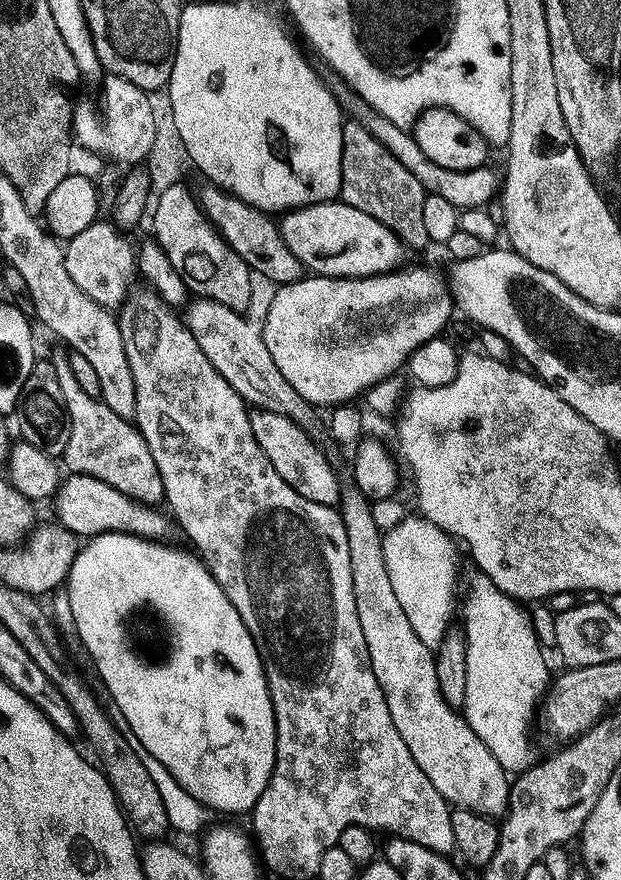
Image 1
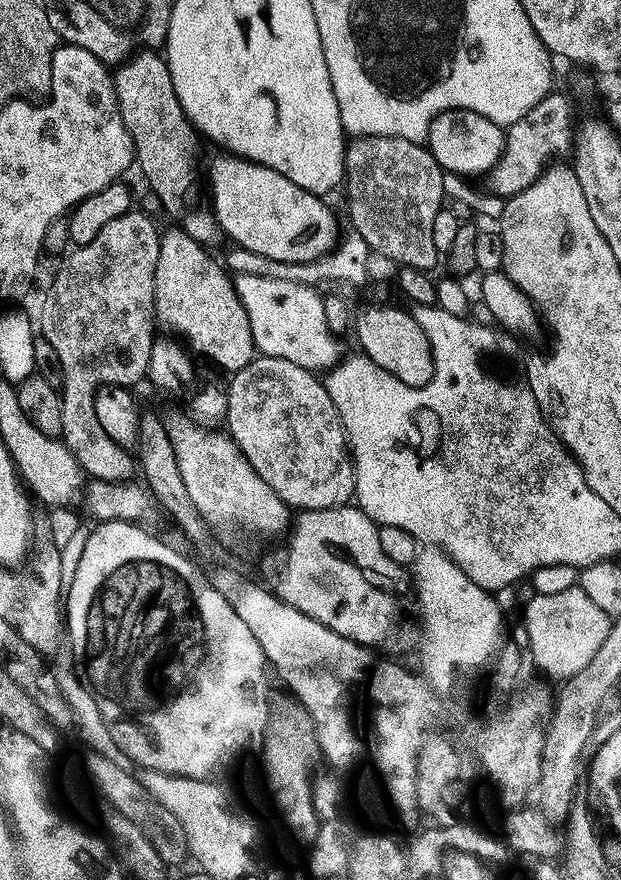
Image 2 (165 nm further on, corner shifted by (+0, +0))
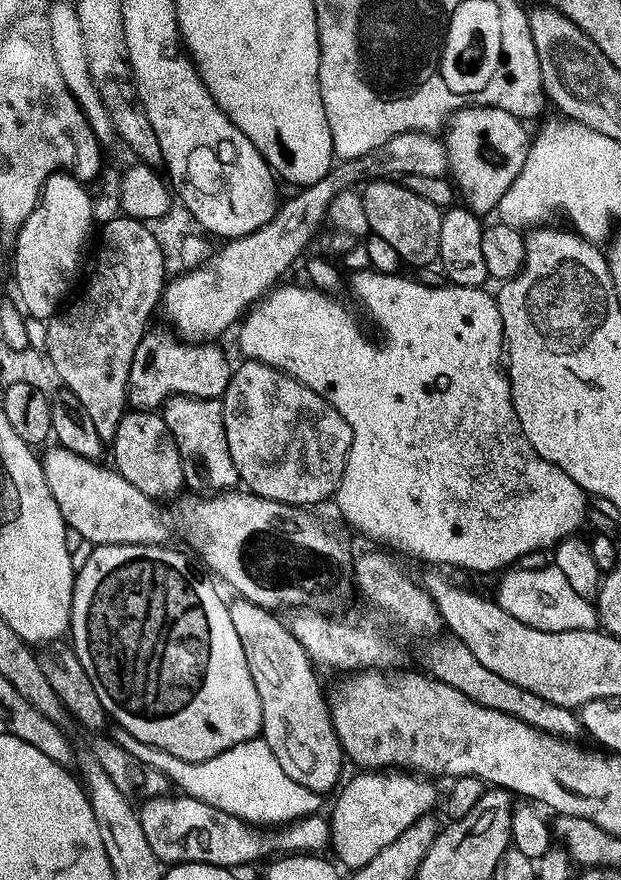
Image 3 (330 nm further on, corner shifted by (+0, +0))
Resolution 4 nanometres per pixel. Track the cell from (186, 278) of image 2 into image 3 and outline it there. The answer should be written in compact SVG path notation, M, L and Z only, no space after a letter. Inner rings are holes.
M145 331L128 379L128 404L136 410L156 410L171 396L197 396L207 400L223 397L232 368L216 342L189 342L171 331Z

